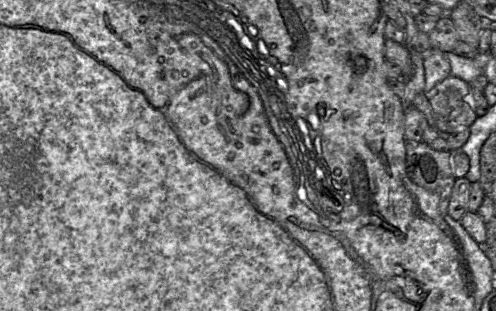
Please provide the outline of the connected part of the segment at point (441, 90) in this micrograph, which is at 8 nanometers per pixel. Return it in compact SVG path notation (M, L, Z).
M450 75L430 93L433 118L439 131L451 134L471 127L478 118L472 104L469 84Z

